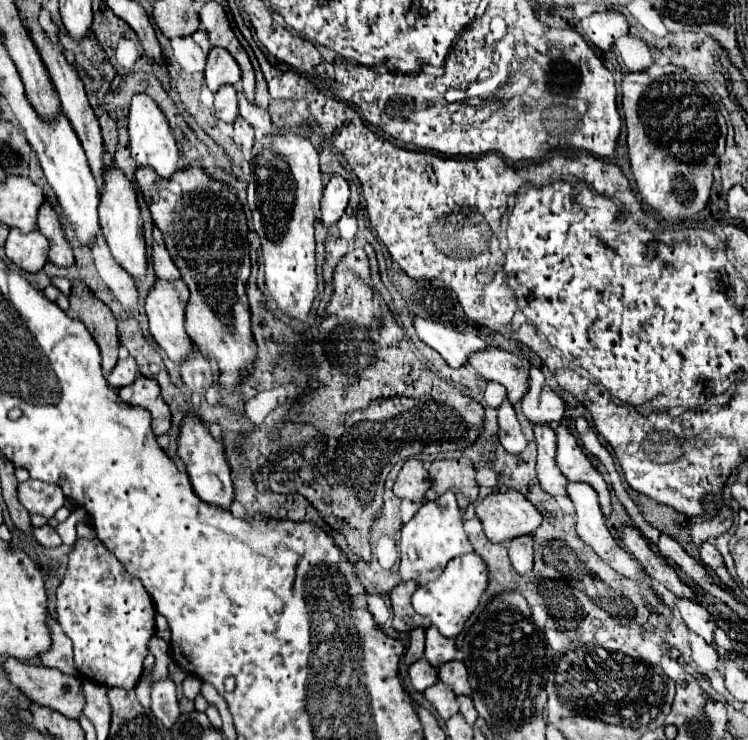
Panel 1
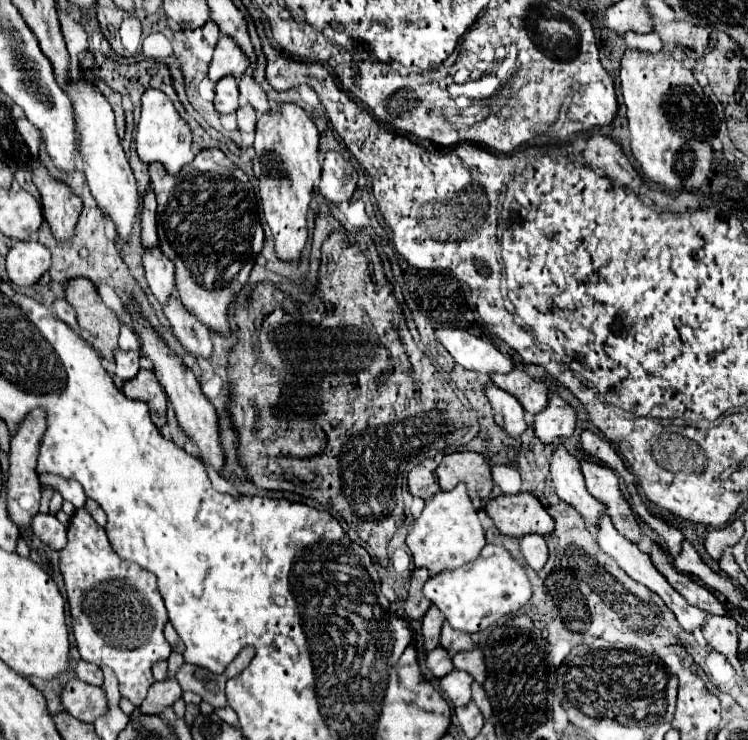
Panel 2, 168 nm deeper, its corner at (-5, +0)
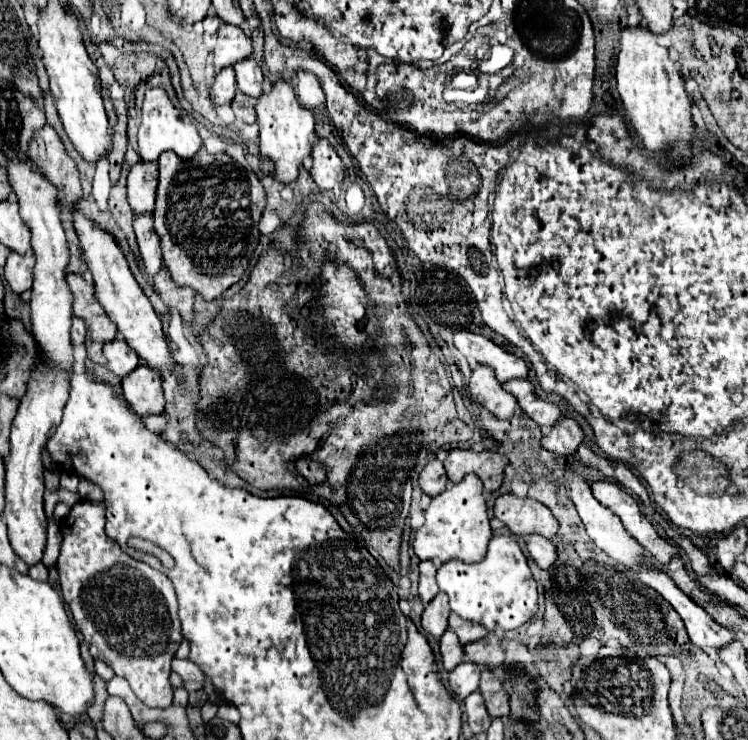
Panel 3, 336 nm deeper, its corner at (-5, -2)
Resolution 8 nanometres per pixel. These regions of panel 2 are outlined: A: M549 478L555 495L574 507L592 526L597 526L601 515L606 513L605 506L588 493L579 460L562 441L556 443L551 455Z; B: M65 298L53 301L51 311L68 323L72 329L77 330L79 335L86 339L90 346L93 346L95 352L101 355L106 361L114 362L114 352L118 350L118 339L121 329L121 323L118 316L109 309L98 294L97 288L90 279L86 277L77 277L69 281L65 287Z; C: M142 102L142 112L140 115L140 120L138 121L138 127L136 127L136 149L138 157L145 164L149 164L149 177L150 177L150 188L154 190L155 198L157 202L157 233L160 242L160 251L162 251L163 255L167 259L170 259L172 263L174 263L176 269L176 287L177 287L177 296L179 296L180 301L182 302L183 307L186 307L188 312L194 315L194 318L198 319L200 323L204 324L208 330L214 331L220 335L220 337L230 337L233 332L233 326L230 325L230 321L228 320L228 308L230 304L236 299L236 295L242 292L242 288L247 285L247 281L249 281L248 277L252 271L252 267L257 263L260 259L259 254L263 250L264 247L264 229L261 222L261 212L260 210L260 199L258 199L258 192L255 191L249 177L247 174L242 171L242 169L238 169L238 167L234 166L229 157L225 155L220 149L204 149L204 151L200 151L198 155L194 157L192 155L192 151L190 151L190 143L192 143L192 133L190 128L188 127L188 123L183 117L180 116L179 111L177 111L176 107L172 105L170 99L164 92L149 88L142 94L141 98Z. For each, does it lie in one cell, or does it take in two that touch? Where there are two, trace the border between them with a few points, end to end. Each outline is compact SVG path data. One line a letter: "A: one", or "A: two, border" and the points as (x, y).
A: one
B: two, border (65, 298), (74, 309), (78, 330)
C: two, border (194, 158), (177, 175), (171, 175), (157, 161), (149, 164)

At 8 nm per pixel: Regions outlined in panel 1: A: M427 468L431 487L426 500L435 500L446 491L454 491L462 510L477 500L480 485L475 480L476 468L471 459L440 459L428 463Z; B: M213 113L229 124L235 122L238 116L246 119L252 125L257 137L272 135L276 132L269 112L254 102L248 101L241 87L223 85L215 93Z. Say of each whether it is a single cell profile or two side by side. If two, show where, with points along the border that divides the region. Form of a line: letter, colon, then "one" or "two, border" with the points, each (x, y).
A: one
B: two, border (237, 87), (236, 96), (239, 115)

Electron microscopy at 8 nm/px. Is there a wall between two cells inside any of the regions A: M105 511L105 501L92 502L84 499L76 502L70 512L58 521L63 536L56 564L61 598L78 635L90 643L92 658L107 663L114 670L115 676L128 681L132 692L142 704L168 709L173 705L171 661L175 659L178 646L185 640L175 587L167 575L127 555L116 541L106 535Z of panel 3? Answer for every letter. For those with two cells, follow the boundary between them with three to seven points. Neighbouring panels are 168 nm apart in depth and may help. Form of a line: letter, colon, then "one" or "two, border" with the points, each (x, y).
A: one

